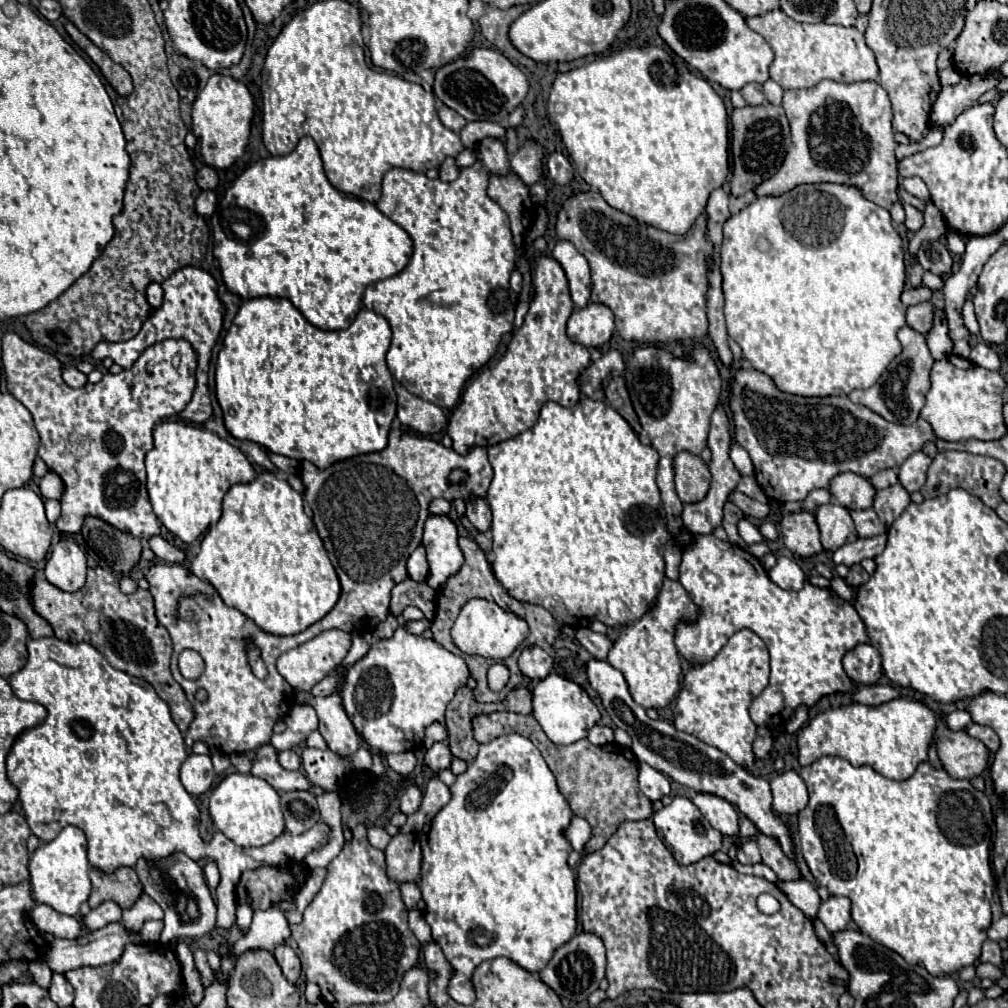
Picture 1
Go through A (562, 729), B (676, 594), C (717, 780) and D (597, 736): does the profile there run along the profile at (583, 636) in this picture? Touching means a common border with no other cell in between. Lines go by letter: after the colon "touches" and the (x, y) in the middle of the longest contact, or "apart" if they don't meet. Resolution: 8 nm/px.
A: apart
B: touches (608, 651)
C: touches (597, 658)
D: apart

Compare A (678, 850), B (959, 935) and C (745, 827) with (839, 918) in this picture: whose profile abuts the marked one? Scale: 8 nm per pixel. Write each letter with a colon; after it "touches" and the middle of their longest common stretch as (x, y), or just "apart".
A: apart
B: touches (848, 899)
C: apart

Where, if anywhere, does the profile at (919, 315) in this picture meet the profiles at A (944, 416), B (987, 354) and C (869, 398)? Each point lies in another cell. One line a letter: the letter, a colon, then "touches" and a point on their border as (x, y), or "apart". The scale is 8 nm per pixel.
A: apart
B: apart
C: touches (914, 329)

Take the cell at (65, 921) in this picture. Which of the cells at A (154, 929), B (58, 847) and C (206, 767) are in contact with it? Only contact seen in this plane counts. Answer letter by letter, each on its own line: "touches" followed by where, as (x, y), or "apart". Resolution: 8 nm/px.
A: touches (66, 938)
B: touches (56, 910)
C: apart

